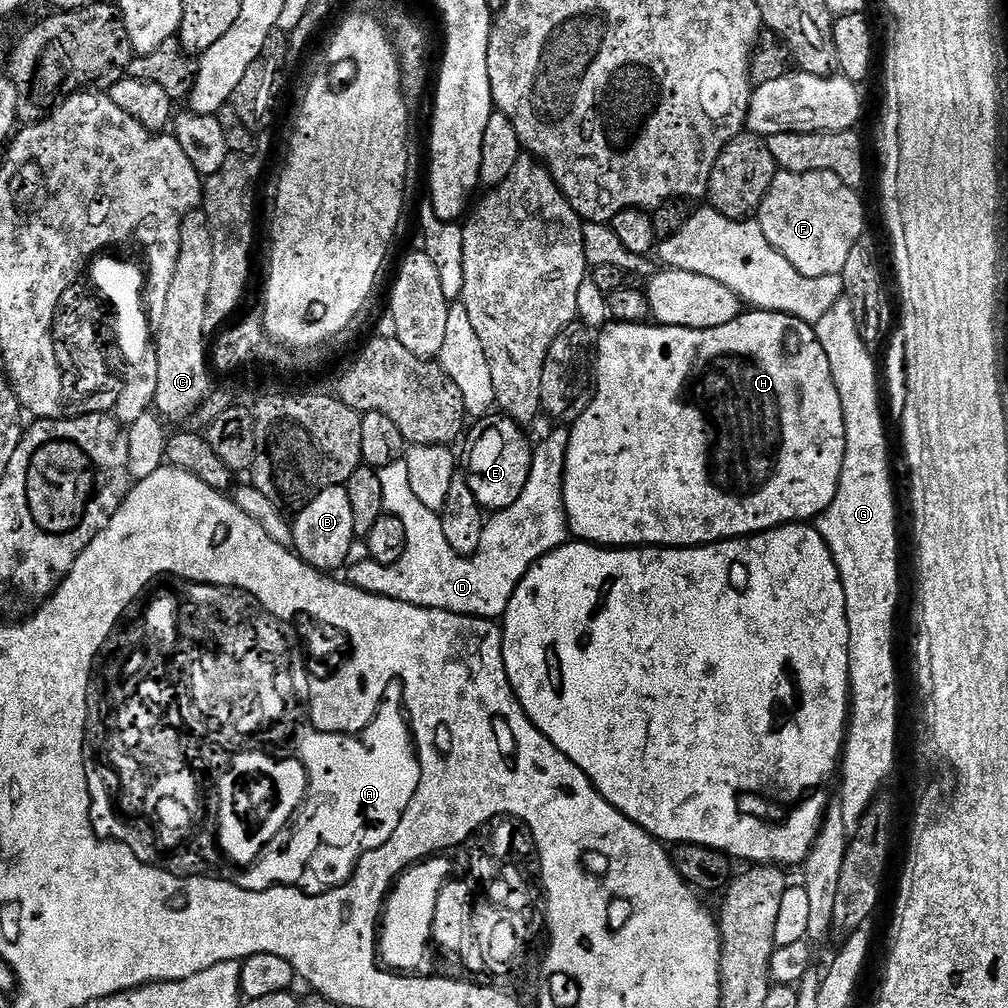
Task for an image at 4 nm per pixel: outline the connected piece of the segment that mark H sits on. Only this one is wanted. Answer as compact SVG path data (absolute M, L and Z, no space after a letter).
M744 310L741 311L738 318L734 318L734 322L726 322L726 326L714 326L710 330L679 328L678 326L666 326L665 324L655 322L608 322L603 326L594 344L594 391L591 393L587 403L583 405L582 411L575 417L575 420L576 425L571 425L570 428L568 449L566 450L564 509L568 515L567 525L571 535L577 541L585 544L598 544L602 548L631 548L633 546L700 548L703 544L717 544L720 540L738 540L741 536L755 536L758 532L768 532L771 528L782 527L783 524L815 521L827 510L830 502L834 502L834 494L838 494L838 482L840 481L842 462L846 454L846 426L844 425L844 415L842 414L842 402L838 394L838 386L834 382L834 374L830 370L830 358L826 358L826 350L822 350L822 342L818 342L815 327L788 313Z

